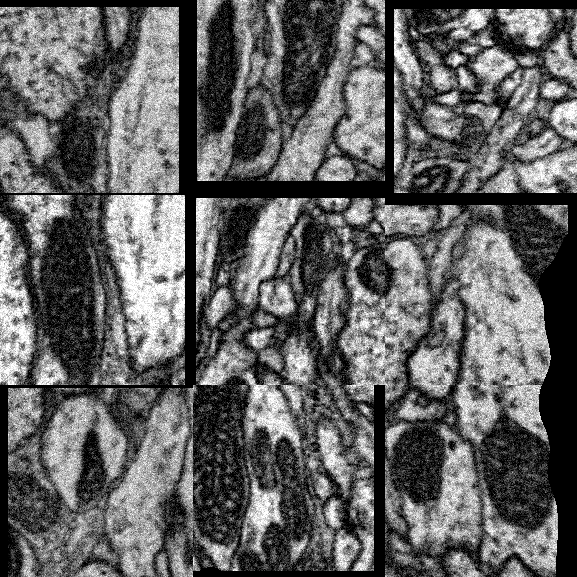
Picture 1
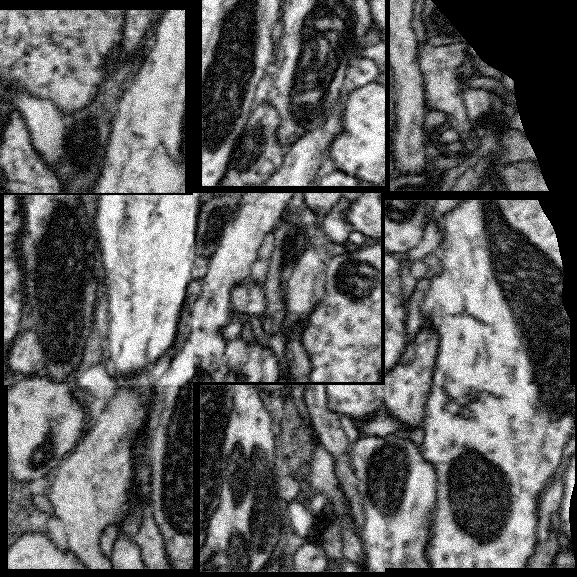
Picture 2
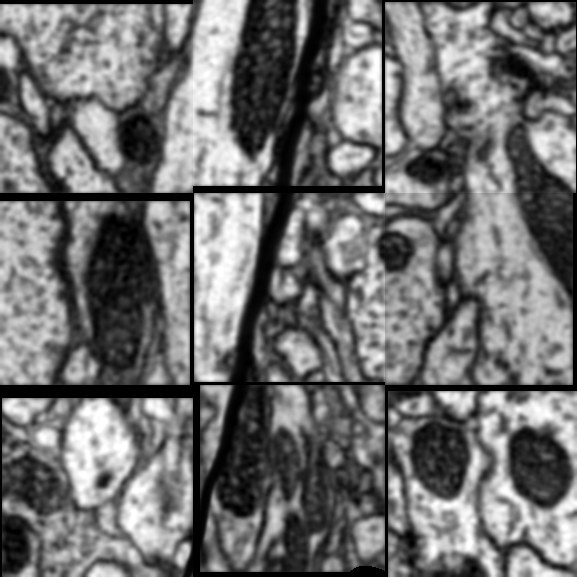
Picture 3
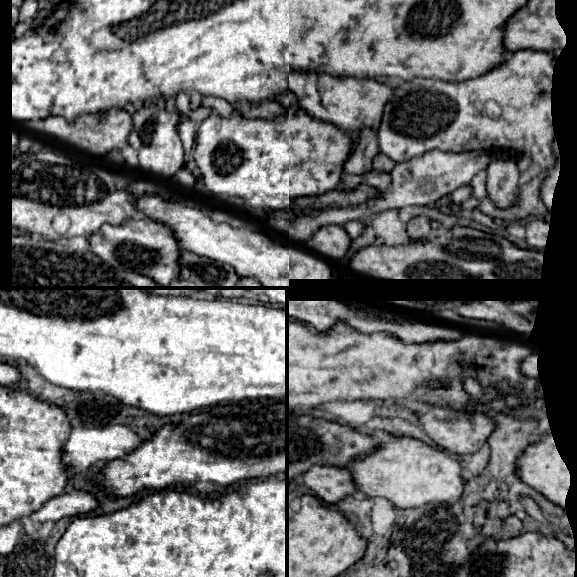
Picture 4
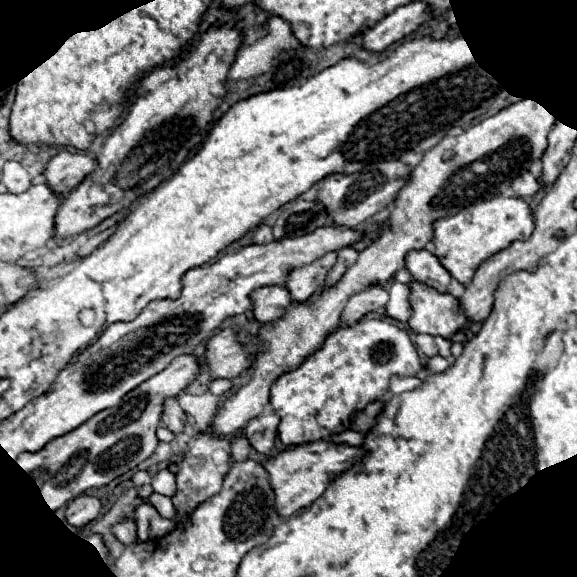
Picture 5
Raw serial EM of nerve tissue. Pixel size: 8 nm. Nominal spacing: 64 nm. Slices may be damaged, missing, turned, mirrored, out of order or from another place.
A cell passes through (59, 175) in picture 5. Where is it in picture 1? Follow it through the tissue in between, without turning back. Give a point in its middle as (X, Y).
(49, 375)

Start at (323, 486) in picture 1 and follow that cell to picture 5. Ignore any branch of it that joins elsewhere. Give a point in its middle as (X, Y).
(174, 418)

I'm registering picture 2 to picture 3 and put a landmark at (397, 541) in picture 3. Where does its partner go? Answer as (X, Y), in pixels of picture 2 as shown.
(346, 562)

